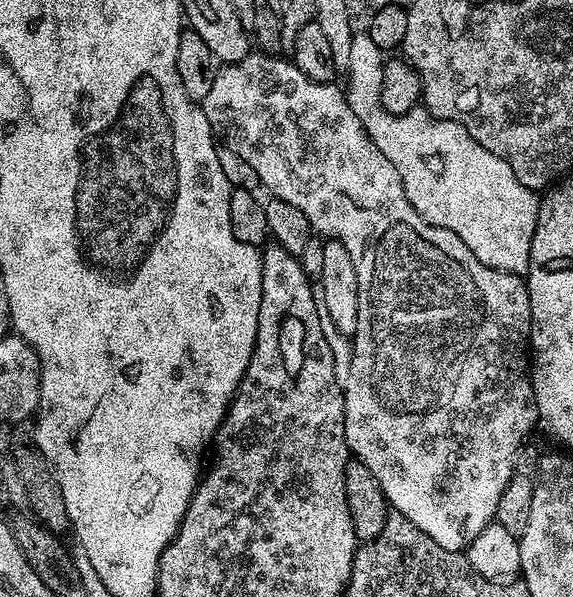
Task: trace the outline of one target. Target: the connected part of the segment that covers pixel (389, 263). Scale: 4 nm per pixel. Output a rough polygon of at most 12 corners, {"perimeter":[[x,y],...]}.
{"perimeter":[[342,86],[212,132],[357,269],[345,441],[441,549],[539,422],[520,276],[413,209]]}

